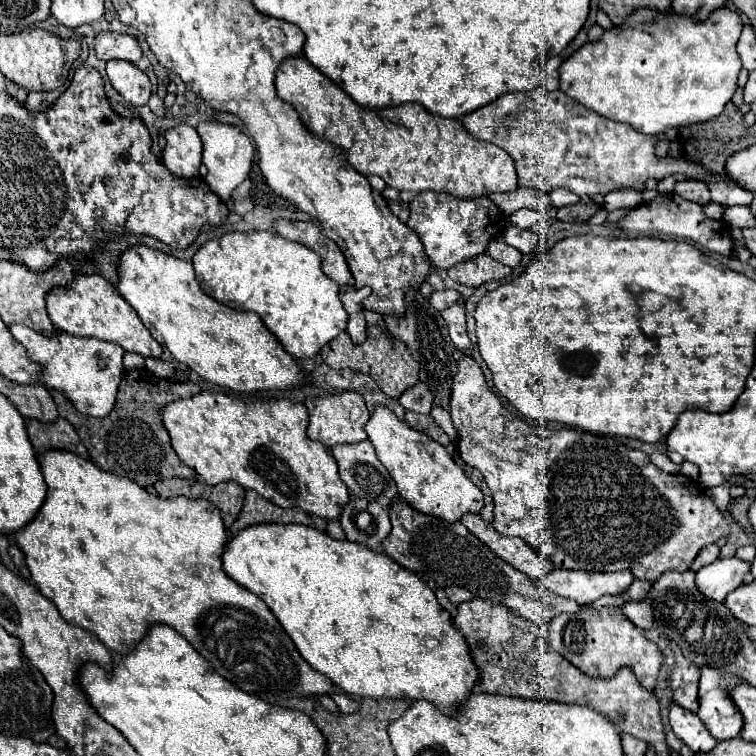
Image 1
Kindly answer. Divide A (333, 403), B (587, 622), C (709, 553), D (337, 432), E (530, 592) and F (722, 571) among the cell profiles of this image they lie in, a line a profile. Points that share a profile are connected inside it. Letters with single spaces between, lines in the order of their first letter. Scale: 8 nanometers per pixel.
A D
B
C
E
F

